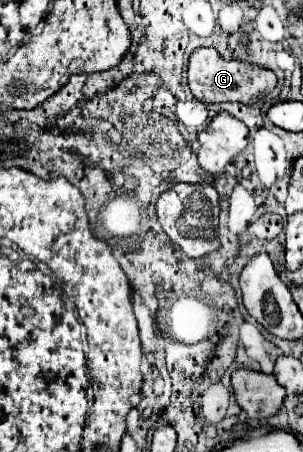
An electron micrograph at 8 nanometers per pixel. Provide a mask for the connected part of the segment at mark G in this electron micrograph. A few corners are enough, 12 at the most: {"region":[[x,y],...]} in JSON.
{"region":[[198,48],[190,92],[204,104],[254,104],[276,86],[258,64]]}

